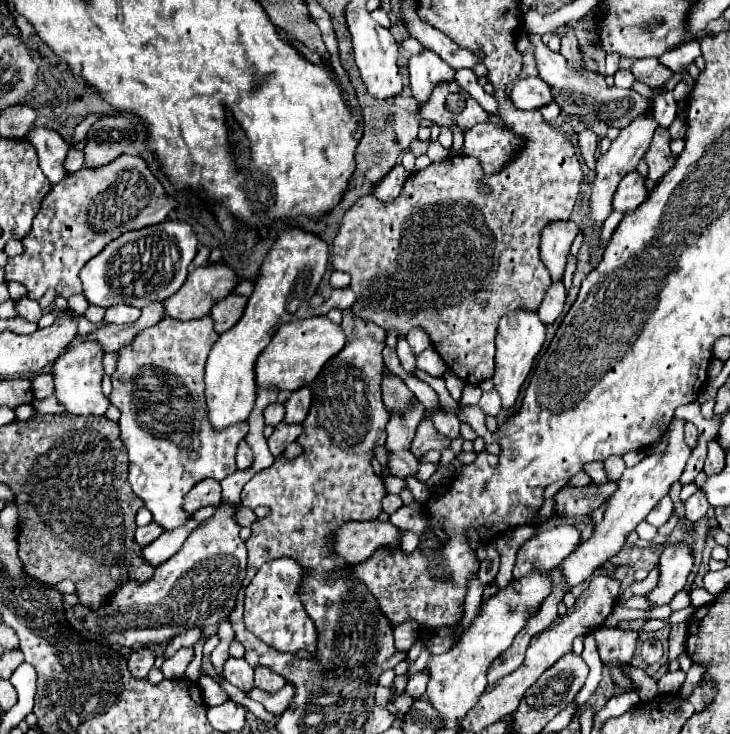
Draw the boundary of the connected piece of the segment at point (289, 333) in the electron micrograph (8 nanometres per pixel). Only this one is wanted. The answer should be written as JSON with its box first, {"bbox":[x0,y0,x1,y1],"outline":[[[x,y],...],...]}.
{"bbox":[256,316,344,392],"outline":[[[314,316],[306,320],[296,320],[296,322],[286,322],[282,328],[272,336],[270,344],[264,348],[264,352],[256,360],[256,386],[258,388],[278,388],[278,390],[288,390],[294,392],[306,384],[310,384],[326,360],[336,356],[344,348],[344,334],[342,328],[334,322],[330,322],[326,316]]]}

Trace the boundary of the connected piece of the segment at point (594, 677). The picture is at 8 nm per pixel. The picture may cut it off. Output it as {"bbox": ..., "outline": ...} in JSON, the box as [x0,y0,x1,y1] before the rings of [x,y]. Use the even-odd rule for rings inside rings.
{"bbox":[576,634,602,708],"outline":[[[586,634],[586,638],[584,638],[584,652],[582,652],[582,658],[584,658],[584,662],[588,664],[590,674],[588,674],[588,678],[586,678],[586,684],[584,684],[582,692],[576,696],[576,706],[578,706],[578,708],[584,706],[584,704],[590,700],[590,696],[594,694],[594,690],[596,690],[600,678],[602,678],[602,660],[600,660],[598,650],[596,650],[594,634]]]}

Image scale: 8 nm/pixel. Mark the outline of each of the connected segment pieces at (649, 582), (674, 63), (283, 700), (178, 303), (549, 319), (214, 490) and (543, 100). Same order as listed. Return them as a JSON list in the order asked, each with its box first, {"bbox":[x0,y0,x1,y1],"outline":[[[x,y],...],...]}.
[{"bbox":[622,566,660,600],"outline":[[[654,566],[654,568],[648,572],[648,576],[646,576],[642,582],[628,586],[628,588],[624,590],[622,598],[626,600],[626,598],[632,598],[632,596],[646,596],[646,594],[648,594],[652,588],[656,588],[656,580],[658,580],[658,576],[660,576],[658,566]]]},{"bbox":[660,38,702,90],"outline":[[[692,38],[690,42],[684,42],[684,44],[668,50],[666,54],[662,54],[660,62],[664,62],[668,68],[672,68],[672,72],[682,74],[682,82],[692,90],[694,88],[694,78],[690,76],[688,68],[700,54],[702,54],[700,52],[700,40]]]},{"bbox":[246,684,296,714],"outline":[[[286,684],[286,686],[284,686],[280,692],[276,692],[276,694],[266,694],[266,692],[258,690],[258,688],[252,688],[252,692],[246,692],[246,696],[252,698],[252,700],[256,700],[256,702],[260,702],[268,712],[282,714],[282,712],[290,706],[290,700],[292,700],[292,696],[294,696],[294,690],[296,690],[296,688],[292,688],[292,684]]]},{"bbox":[164,262,236,320],"outline":[[[220,262],[194,268],[188,274],[188,280],[184,282],[184,288],[180,288],[180,292],[176,292],[176,296],[172,296],[172,300],[164,300],[164,316],[174,318],[174,320],[204,318],[218,300],[222,300],[224,296],[230,294],[230,290],[234,286],[236,286],[236,274]]]},{"bbox":[538,280,566,326],"outline":[[[562,280],[552,282],[550,288],[548,288],[548,292],[546,292],[546,296],[544,296],[544,300],[542,300],[542,304],[540,304],[540,308],[538,308],[538,312],[542,316],[542,322],[546,326],[550,326],[558,318],[558,314],[562,312],[564,300],[566,300],[564,282]]]},{"bbox":[184,480,220,514],"outline":[[[202,480],[192,486],[188,496],[184,496],[184,510],[192,514],[202,506],[220,506],[220,484],[218,480]]]},{"bbox":[510,76,552,110],"outline":[[[540,76],[534,78],[524,78],[514,84],[510,98],[516,108],[522,110],[538,110],[544,104],[552,104],[552,92],[548,92],[548,84],[540,80]]]}]

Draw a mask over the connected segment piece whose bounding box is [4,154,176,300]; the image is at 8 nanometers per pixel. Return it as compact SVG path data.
M124 154L112 160L112 164L68 174L44 196L32 230L22 238L24 252L8 258L4 268L6 280L24 284L32 300L40 300L50 288L62 298L82 294L80 270L90 258L124 232L164 222L174 206L176 202L166 196L162 184L140 156Z

